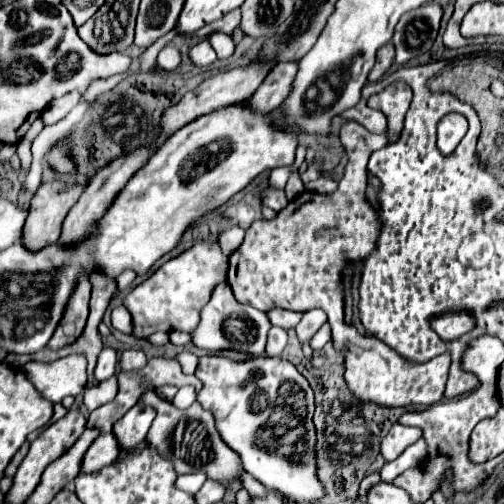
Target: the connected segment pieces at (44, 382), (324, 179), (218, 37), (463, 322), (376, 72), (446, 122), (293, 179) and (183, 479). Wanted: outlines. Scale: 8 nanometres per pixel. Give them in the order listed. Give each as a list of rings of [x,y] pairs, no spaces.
[[[69,355],[51,363],[27,363],[27,379],[49,401],[59,403],[67,395],[79,395],[87,385],[87,361],[81,355]]]
[[[321,175],[317,181],[311,181],[305,185],[309,191],[317,191],[317,193],[331,193],[333,189],[337,189],[337,181],[327,177],[327,175]]]
[[[221,31],[211,33],[211,35],[209,35],[209,41],[211,41],[211,45],[213,45],[213,49],[215,49],[215,53],[217,53],[219,59],[229,57],[229,55],[233,53],[233,49],[235,49],[233,37],[227,35],[227,33],[221,33]]]
[[[469,309],[463,311],[445,311],[431,317],[431,329],[433,329],[443,341],[459,339],[461,335],[473,331],[477,327],[475,315]]]
[[[387,43],[377,51],[377,63],[375,63],[373,71],[369,73],[369,81],[379,81],[389,71],[393,61],[395,61],[395,47],[391,43]]]
[[[449,113],[445,115],[445,119],[441,119],[441,125],[437,125],[437,147],[441,147],[443,155],[449,155],[465,137],[465,133],[467,119],[463,115]]]
[[[295,171],[295,173],[292,173],[285,187],[285,194],[288,201],[291,201],[297,195],[303,193],[303,191],[304,191],[304,184],[301,180],[301,177],[297,175],[297,171]]]
[[[201,471],[197,473],[179,475],[175,485],[177,488],[195,495],[207,480],[207,476]]]

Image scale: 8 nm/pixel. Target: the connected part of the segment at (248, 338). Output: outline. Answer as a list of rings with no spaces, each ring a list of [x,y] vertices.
[[[227,281],[219,283],[213,289],[211,301],[205,305],[201,311],[201,325],[193,331],[193,343],[201,349],[207,351],[219,351],[219,349],[235,349],[235,351],[245,351],[251,355],[263,355],[265,345],[267,345],[267,333],[271,329],[269,315],[265,311],[253,309],[251,305],[241,305],[229,287]]]

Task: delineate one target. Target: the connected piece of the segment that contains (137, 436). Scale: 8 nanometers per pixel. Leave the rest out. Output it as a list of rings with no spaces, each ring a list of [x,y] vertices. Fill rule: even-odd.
[[[137,403],[133,409],[129,409],[129,413],[125,413],[125,417],[117,421],[117,425],[113,425],[113,435],[117,437],[119,447],[123,451],[131,451],[137,445],[141,445],[153,419],[155,419],[153,407]]]

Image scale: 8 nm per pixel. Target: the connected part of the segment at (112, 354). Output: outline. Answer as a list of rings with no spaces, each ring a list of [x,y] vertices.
[[[107,347],[101,351],[99,359],[97,359],[97,367],[95,367],[95,379],[97,381],[105,381],[111,375],[115,375],[117,371],[117,351]]]

